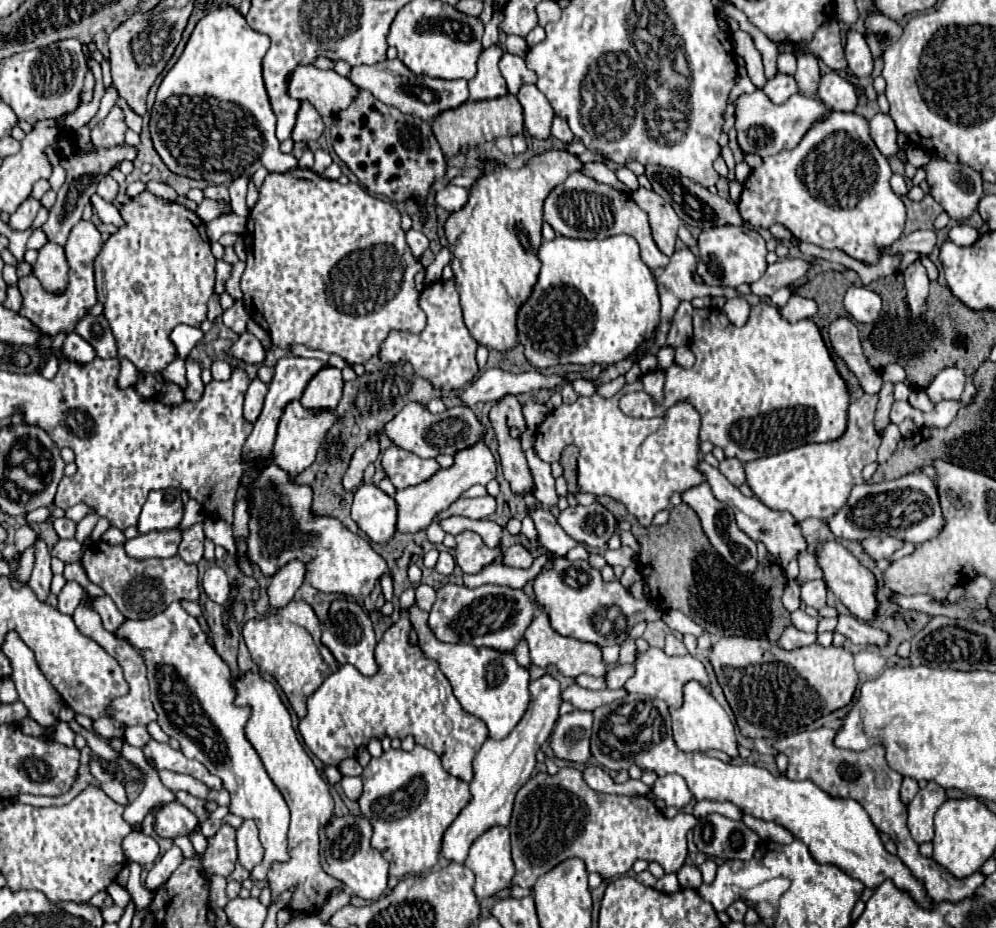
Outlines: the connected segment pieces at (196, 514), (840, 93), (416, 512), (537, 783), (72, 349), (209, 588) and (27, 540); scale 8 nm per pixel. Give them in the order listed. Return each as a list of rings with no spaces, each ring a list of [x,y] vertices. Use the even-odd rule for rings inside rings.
[[[189,500],[187,502],[187,506],[185,506],[185,516],[183,516],[183,520],[181,520],[181,524],[179,524],[179,530],[183,532],[183,530],[187,530],[187,528],[191,528],[193,524],[197,524],[197,522],[201,522],[203,520],[203,508],[195,502],[195,500]]]
[[[835,70],[821,76],[815,98],[835,112],[853,112],[857,106],[857,94],[853,84],[841,78]]]
[[[479,440],[477,444],[473,444],[473,448],[463,448],[461,452],[455,452],[453,458],[455,458],[455,462],[451,468],[437,470],[429,480],[421,482],[417,486],[397,490],[397,494],[395,494],[395,502],[397,502],[397,510],[399,510],[397,532],[419,532],[419,530],[427,528],[441,510],[449,508],[473,484],[485,486],[489,480],[495,478],[495,458],[493,458],[491,450],[487,448],[485,440]]]
[[[561,768],[557,776],[537,774],[517,792],[515,798],[509,830],[511,830],[511,846],[513,846],[513,864],[517,872],[511,880],[511,886],[533,888],[541,874],[549,872],[553,866],[573,856],[585,860],[587,870],[599,872],[603,878],[627,874],[637,858],[647,862],[655,860],[665,868],[665,872],[677,872],[687,856],[687,832],[695,824],[697,818],[691,814],[679,812],[675,818],[663,816],[663,812],[647,796],[619,796],[619,794],[595,792],[585,784],[583,774],[575,768]]]
[[[75,332],[65,338],[61,352],[65,352],[65,360],[73,360],[75,364],[89,364],[95,360],[95,350]]]
[[[211,566],[205,572],[201,584],[203,584],[209,600],[213,600],[217,604],[227,604],[227,598],[229,598],[229,592],[231,592],[231,584],[227,580],[227,574],[219,566]]]
[[[27,524],[27,526],[23,526],[23,528],[19,528],[19,530],[15,532],[15,548],[17,548],[17,556],[21,556],[23,550],[25,550],[27,546],[31,546],[31,544],[35,544],[35,532],[33,532],[31,526]]]

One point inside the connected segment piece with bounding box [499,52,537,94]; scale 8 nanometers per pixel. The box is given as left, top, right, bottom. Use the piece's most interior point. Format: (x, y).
(513, 68)

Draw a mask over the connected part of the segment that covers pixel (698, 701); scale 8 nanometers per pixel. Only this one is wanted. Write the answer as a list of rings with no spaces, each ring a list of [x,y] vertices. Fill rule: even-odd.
[[[695,680],[687,682],[683,688],[683,706],[671,710],[673,720],[673,738],[679,750],[695,752],[695,750],[723,750],[731,758],[737,758],[737,740],[735,740],[735,726],[721,704],[705,690],[705,686],[697,684]]]

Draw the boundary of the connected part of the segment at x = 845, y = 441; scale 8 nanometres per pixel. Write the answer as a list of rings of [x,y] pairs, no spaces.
[[[863,394],[859,400],[851,402],[847,410],[845,434],[837,440],[823,444],[803,444],[775,456],[747,462],[745,474],[753,494],[769,508],[791,512],[797,522],[807,518],[831,518],[845,504],[851,488],[865,482],[861,476],[863,466],[875,462],[877,458],[877,448],[881,444],[881,434],[875,428],[877,400],[877,394]]]

